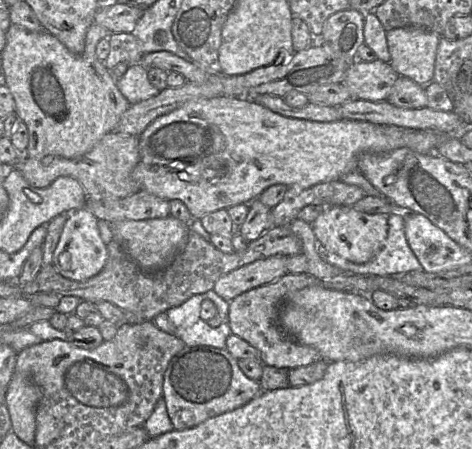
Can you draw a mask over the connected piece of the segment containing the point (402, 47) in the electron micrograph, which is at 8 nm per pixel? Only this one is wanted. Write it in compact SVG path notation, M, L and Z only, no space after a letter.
M418 27L386 31L390 65L398 73L426 86L433 81L434 64L440 35Z

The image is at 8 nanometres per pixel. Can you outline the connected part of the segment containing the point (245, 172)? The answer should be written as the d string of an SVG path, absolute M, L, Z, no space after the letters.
M216 97L198 99L185 103L178 109L156 118L139 136L140 161L133 170L132 177L145 190L168 201L181 200L189 209L192 219L202 219L208 213L228 209L242 203L251 203L268 187L284 184L288 187L308 188L323 182L340 180L345 174L357 168L358 157L363 153L387 153L398 148L409 148L419 154L436 154L438 146L445 140L447 134L432 129L412 129L395 125L374 124L367 121L340 119L333 122L315 122L304 119L282 116L262 106L251 98Z

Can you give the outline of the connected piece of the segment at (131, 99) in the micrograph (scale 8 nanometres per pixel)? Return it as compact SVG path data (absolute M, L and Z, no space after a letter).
M141 63L130 66L116 86L130 104L136 104L157 96L161 91L148 79L148 69Z

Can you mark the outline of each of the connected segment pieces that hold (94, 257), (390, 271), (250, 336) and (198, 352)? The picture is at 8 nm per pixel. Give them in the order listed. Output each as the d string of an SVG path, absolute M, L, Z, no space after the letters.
M87 206L68 214L53 255L53 266L63 277L85 281L97 275L105 266L108 248L101 238L98 221Z
M393 207L393 213L388 215L388 235L385 244L366 263L358 264L346 260L320 243L318 243L318 253L331 265L359 275L389 276L423 270L405 235L404 216L410 213L413 213L411 209Z
M287 273L263 286L251 289L230 302L229 325L234 335L247 341L261 353L262 365L293 369L322 360L313 347L300 344L283 333L278 325L278 312L282 301L295 291L320 284L320 280L309 273Z
M186 346L171 359L164 374L163 397L175 430L197 426L211 417L241 407L260 392L259 381L248 378L226 348Z

